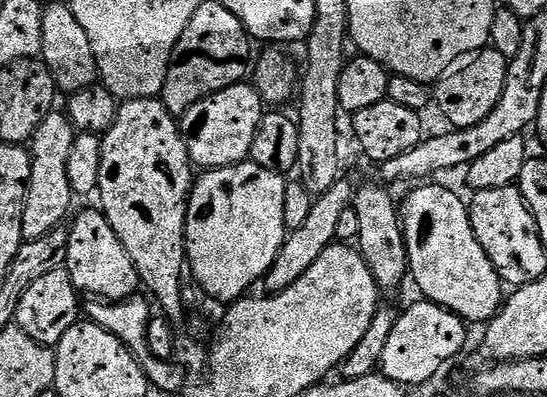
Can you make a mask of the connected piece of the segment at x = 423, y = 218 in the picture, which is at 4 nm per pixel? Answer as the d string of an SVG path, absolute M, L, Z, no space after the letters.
M435 182L412 187L415 189L408 194L407 201L402 201L401 204L403 237L407 243L410 279L412 281L415 279L420 292L418 295L422 299L432 300L434 304L448 308L468 325L486 325L487 321L492 320L503 307L505 285L500 280L493 262L489 262L485 250L481 250L481 242L477 242L477 234L473 234L468 201L462 200L451 188L442 188L439 184L431 183Z

